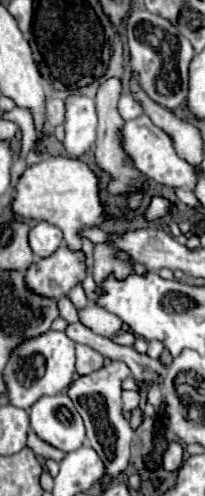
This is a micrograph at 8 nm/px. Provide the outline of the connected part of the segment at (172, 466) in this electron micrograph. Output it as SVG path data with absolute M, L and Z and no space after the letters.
M172 441L164 453L164 469L176 471L184 461L184 447L178 441Z

